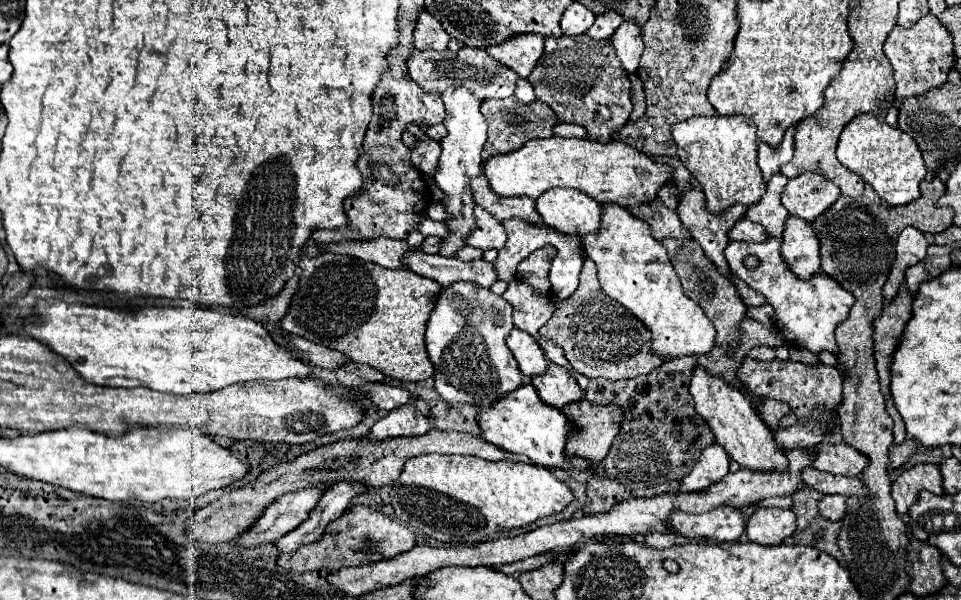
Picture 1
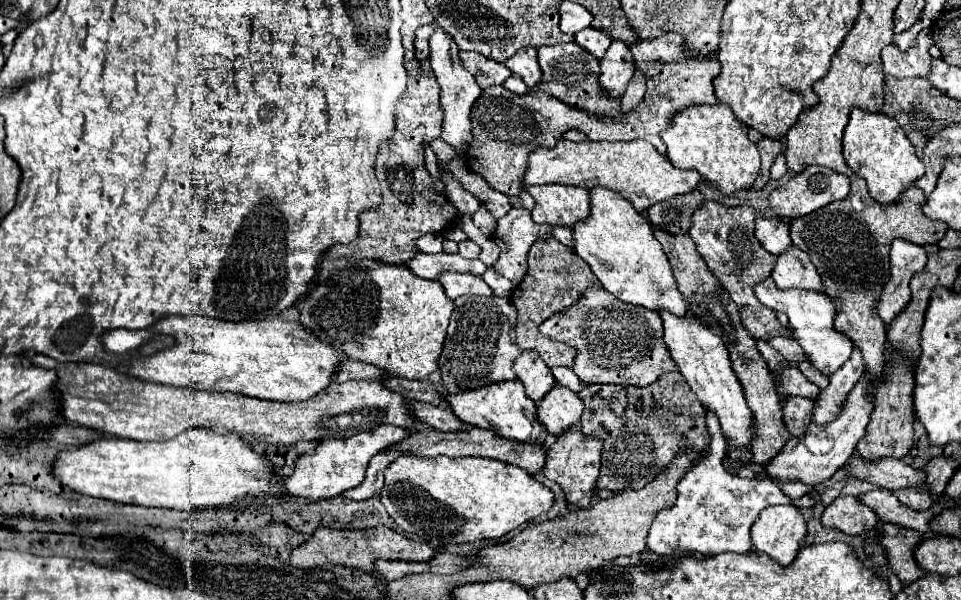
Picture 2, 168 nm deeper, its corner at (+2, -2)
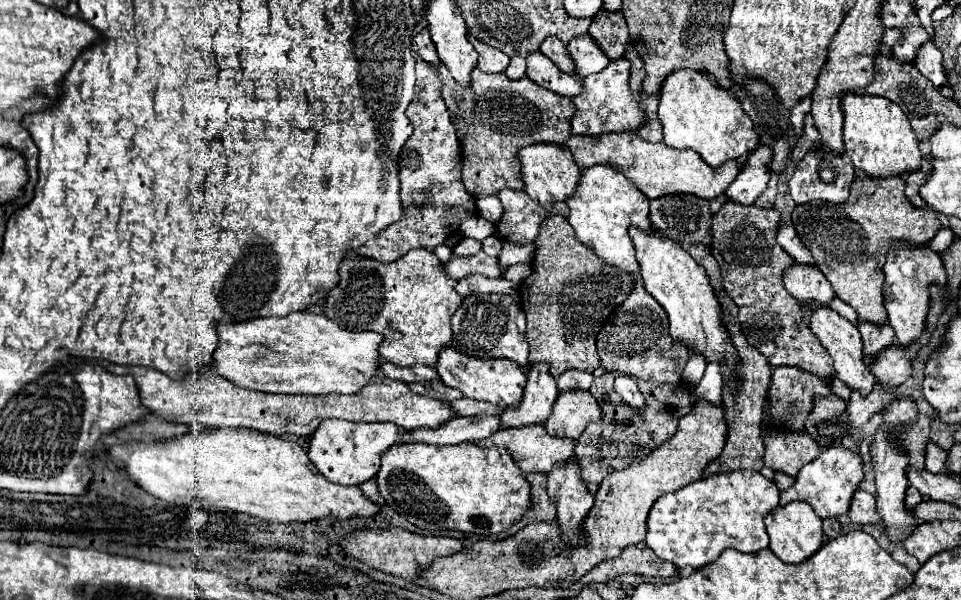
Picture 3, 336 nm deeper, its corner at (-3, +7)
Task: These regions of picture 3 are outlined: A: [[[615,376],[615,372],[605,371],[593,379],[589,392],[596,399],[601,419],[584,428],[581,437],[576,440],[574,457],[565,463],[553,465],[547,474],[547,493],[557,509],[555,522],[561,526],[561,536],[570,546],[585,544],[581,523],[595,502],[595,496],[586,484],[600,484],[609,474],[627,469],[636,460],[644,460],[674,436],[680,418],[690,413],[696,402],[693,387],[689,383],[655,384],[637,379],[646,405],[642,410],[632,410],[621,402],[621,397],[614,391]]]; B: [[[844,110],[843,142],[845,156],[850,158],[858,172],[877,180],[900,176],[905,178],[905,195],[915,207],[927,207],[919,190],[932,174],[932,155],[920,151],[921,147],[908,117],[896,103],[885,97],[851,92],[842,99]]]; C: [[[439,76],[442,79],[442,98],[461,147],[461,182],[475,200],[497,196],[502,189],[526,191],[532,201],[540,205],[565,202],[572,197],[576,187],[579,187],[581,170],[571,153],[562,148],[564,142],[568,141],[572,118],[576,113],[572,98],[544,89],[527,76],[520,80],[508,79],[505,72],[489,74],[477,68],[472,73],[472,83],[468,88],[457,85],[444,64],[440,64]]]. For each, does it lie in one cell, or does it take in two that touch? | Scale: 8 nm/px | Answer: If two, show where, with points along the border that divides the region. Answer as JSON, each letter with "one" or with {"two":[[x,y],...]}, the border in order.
{"A":{"two":[[574,456],[581,467],[581,478],[586,483]]},"B":{"two":[[924,152],[921,156],[919,167],[906,178]]},"C":{"two":[[561,146],[552,142],[538,142],[525,146],[518,153],[523,190]]}}

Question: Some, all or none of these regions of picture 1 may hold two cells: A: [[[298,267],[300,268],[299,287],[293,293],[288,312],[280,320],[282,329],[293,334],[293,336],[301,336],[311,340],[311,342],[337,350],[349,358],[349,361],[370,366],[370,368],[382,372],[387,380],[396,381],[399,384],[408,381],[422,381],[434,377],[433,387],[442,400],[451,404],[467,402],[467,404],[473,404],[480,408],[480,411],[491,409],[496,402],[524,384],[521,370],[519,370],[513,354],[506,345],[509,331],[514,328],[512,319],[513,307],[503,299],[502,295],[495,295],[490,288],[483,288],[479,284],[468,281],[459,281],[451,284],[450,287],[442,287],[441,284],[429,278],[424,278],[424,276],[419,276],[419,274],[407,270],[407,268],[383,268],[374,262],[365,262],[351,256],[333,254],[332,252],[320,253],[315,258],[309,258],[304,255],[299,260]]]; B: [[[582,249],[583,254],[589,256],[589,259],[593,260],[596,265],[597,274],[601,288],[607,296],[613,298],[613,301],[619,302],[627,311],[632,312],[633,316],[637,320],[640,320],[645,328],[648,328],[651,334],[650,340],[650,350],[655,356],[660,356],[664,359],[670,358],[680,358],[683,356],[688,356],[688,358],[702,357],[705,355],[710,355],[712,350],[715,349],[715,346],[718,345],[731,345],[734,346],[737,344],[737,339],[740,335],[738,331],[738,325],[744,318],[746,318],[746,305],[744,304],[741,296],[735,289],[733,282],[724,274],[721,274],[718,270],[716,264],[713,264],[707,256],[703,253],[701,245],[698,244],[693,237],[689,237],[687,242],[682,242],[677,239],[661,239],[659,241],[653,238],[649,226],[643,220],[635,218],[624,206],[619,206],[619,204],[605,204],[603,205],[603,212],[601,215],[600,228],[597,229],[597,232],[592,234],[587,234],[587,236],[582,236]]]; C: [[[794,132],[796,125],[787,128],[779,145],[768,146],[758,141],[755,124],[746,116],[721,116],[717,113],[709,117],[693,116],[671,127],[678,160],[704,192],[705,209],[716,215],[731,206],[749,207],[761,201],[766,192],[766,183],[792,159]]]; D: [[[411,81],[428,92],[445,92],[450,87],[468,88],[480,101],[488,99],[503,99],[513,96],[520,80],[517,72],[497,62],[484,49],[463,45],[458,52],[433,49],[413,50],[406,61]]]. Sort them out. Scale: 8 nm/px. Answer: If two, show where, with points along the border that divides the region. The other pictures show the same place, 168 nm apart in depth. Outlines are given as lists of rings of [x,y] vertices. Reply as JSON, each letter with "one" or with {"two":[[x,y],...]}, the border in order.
{"A":{"two":[[442,287],[426,319],[424,335],[426,354],[432,364],[434,376]]},"B":{"two":[[657,241],[666,249],[682,290],[712,324],[718,344]]},"C":{"two":[[758,141],[755,158],[765,183]]},"D":"one"}

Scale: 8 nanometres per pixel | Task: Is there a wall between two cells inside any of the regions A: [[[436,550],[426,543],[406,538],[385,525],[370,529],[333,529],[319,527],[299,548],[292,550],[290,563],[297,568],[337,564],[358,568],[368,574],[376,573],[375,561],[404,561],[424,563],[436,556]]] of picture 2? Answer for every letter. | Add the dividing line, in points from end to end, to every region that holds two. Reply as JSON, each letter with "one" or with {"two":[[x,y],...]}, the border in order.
{"A":"one"}

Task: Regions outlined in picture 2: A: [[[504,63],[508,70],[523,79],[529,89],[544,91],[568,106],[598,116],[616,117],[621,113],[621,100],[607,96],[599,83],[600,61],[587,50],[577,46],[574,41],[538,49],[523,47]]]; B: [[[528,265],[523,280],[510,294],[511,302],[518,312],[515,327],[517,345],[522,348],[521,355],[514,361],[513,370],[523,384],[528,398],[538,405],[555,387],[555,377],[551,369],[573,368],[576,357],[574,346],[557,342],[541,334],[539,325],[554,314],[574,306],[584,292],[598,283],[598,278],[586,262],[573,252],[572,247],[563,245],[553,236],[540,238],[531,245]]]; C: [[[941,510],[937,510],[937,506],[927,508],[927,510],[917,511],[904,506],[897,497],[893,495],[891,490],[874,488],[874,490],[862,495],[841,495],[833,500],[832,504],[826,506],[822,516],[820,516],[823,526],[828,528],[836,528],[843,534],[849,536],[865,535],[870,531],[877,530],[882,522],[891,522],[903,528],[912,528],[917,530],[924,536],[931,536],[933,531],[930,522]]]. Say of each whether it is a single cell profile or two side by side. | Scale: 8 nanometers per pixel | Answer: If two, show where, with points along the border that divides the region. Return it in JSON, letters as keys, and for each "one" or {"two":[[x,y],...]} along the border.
{"A":{"two":[[537,49],[537,61],[541,71],[541,78],[537,88]]},"B":{"two":[[522,350],[531,349],[550,369]]},"C":{"two":[[858,495],[857,497],[876,515],[879,523]]}}

